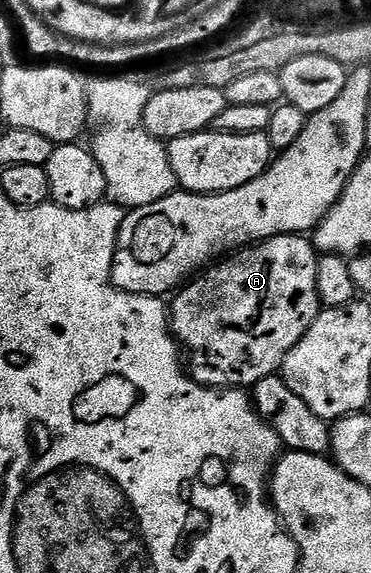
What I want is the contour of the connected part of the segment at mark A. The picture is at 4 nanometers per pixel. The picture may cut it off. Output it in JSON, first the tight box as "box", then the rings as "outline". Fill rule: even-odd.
{"box":[169,233,321,389],"outline":[[[286,233],[244,247],[186,282],[174,294],[175,302],[170,302],[169,312],[175,340],[186,352],[187,349],[191,352],[185,357],[191,378],[199,385],[226,389],[253,387],[261,379],[276,376],[282,370],[285,355],[297,347],[321,312],[317,295],[318,262],[317,250],[306,236]]]}

